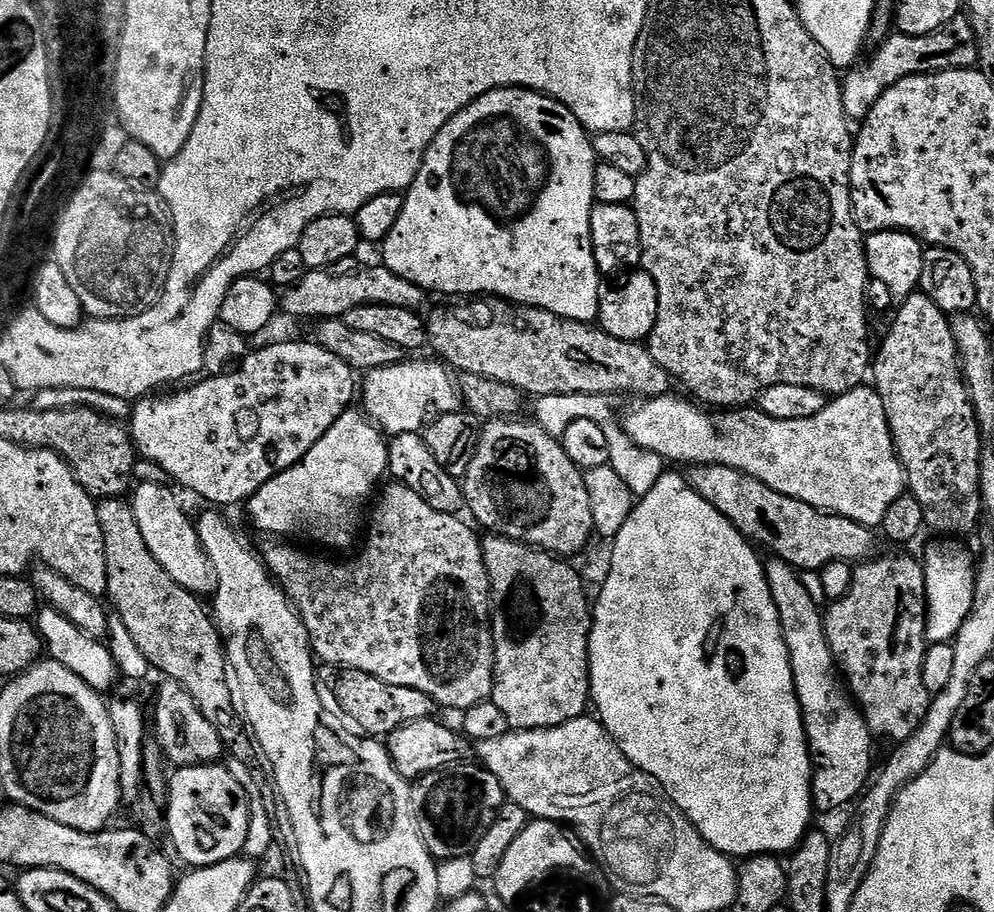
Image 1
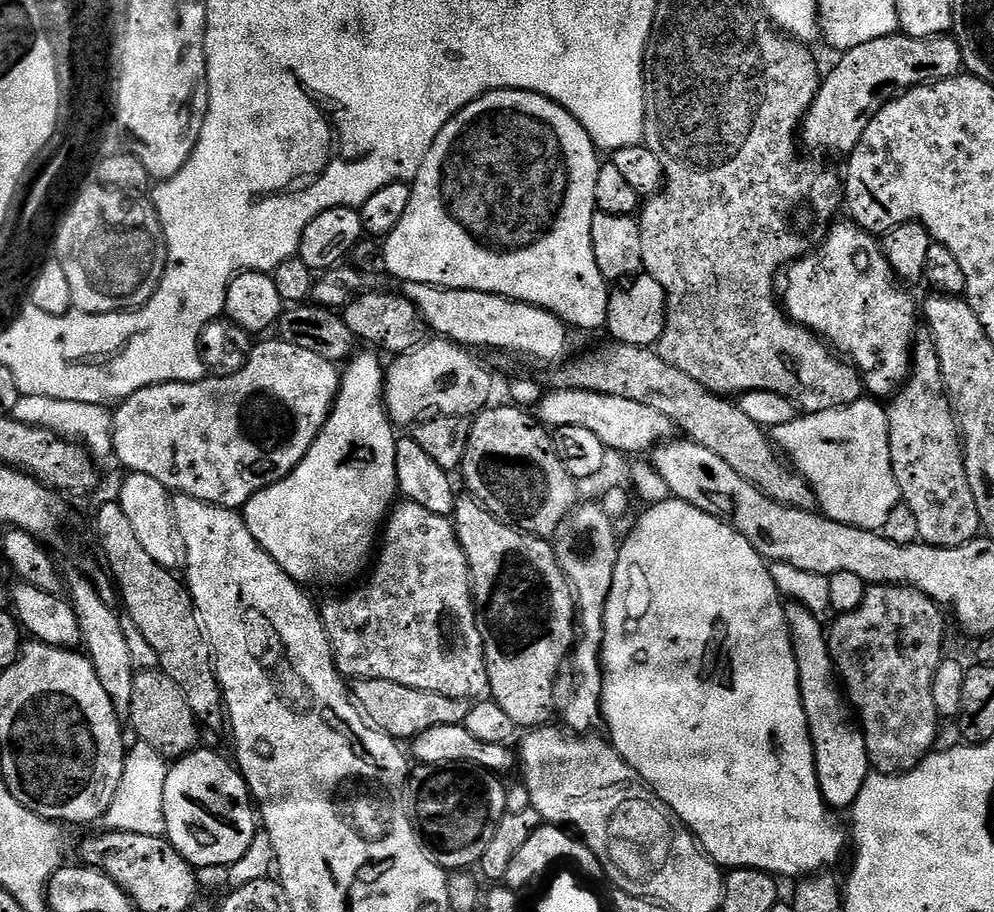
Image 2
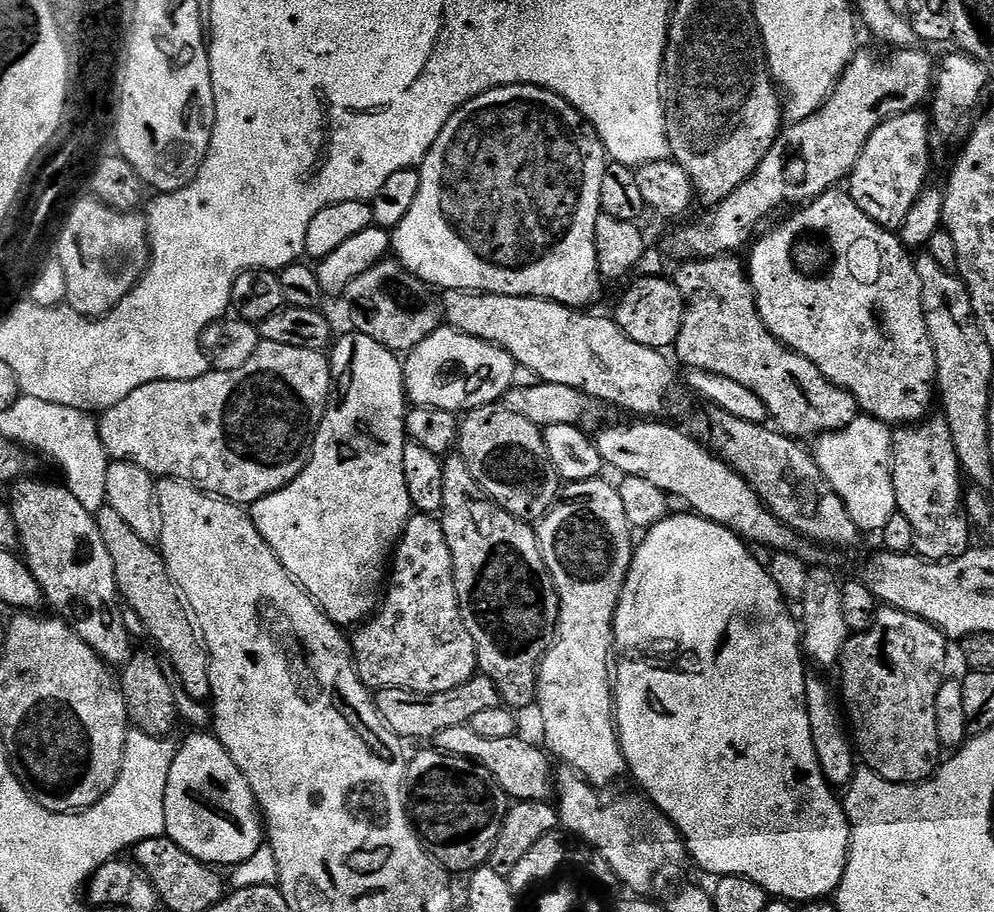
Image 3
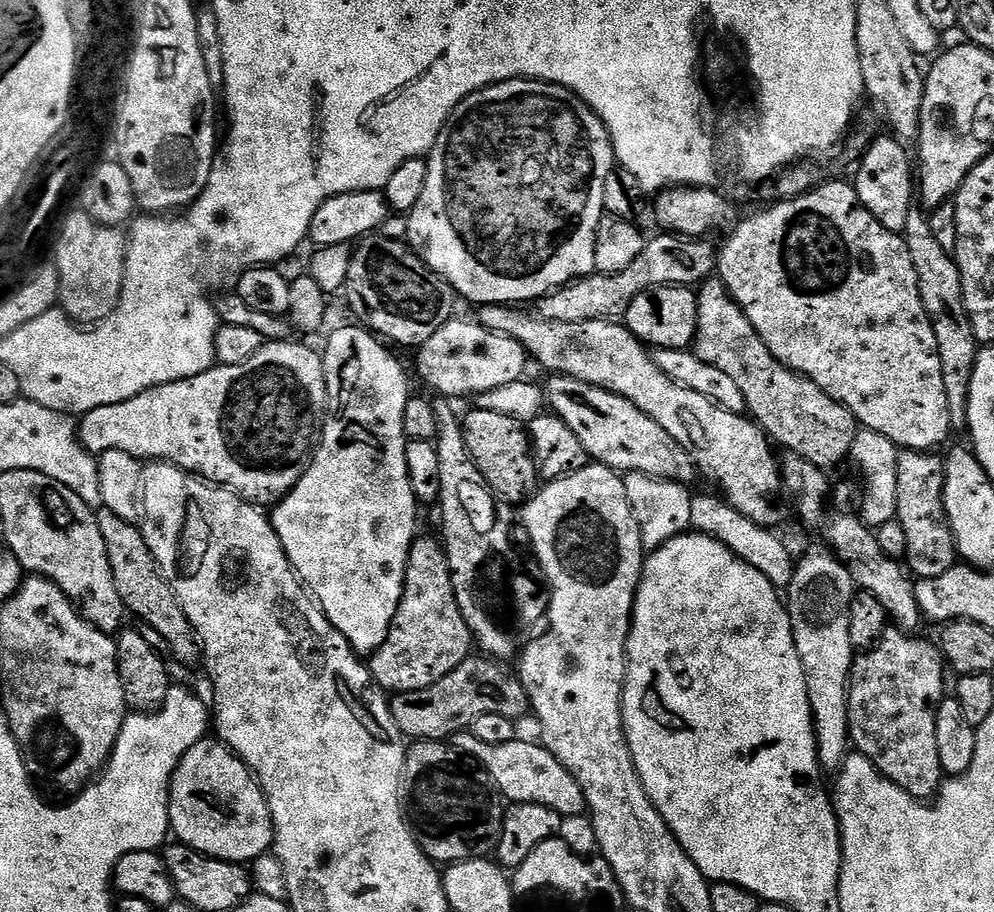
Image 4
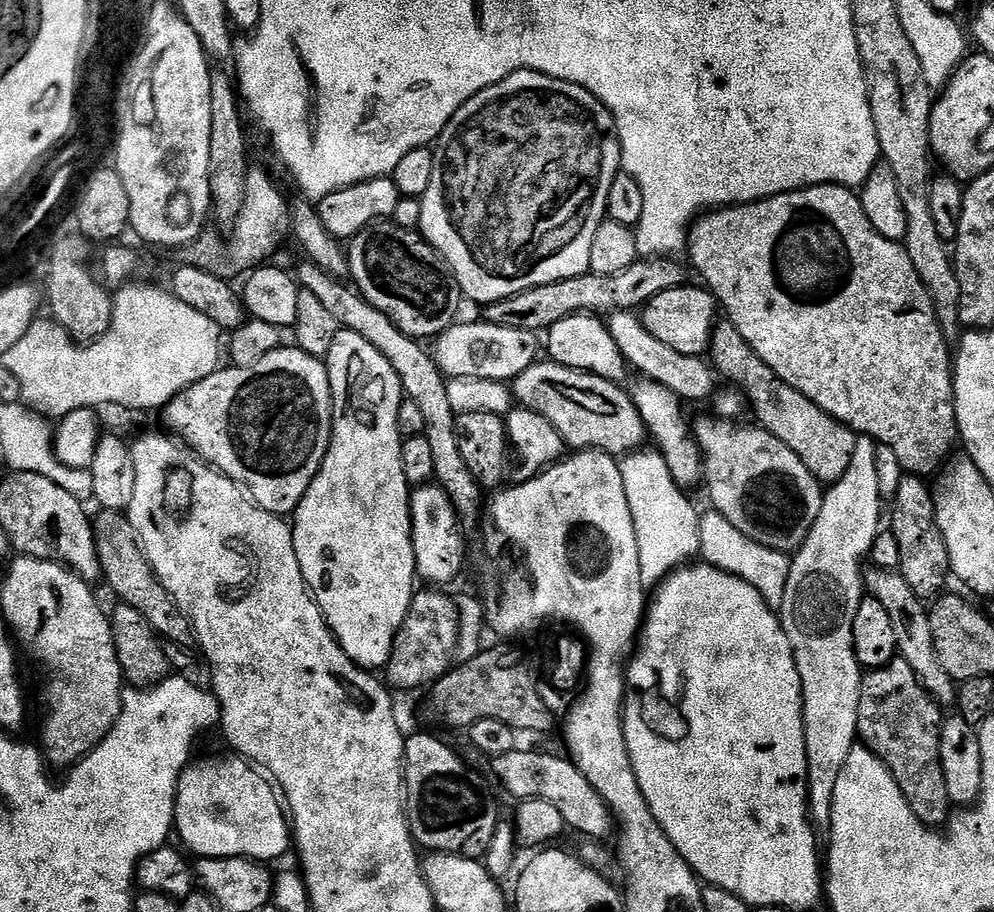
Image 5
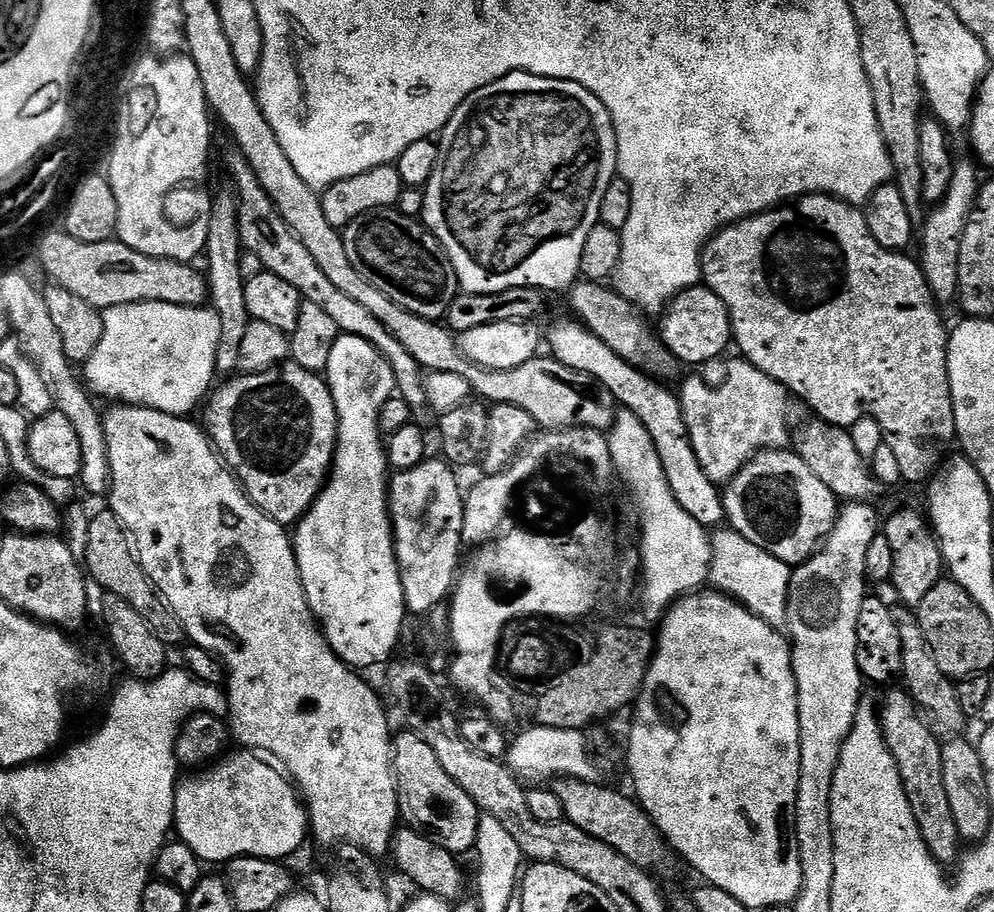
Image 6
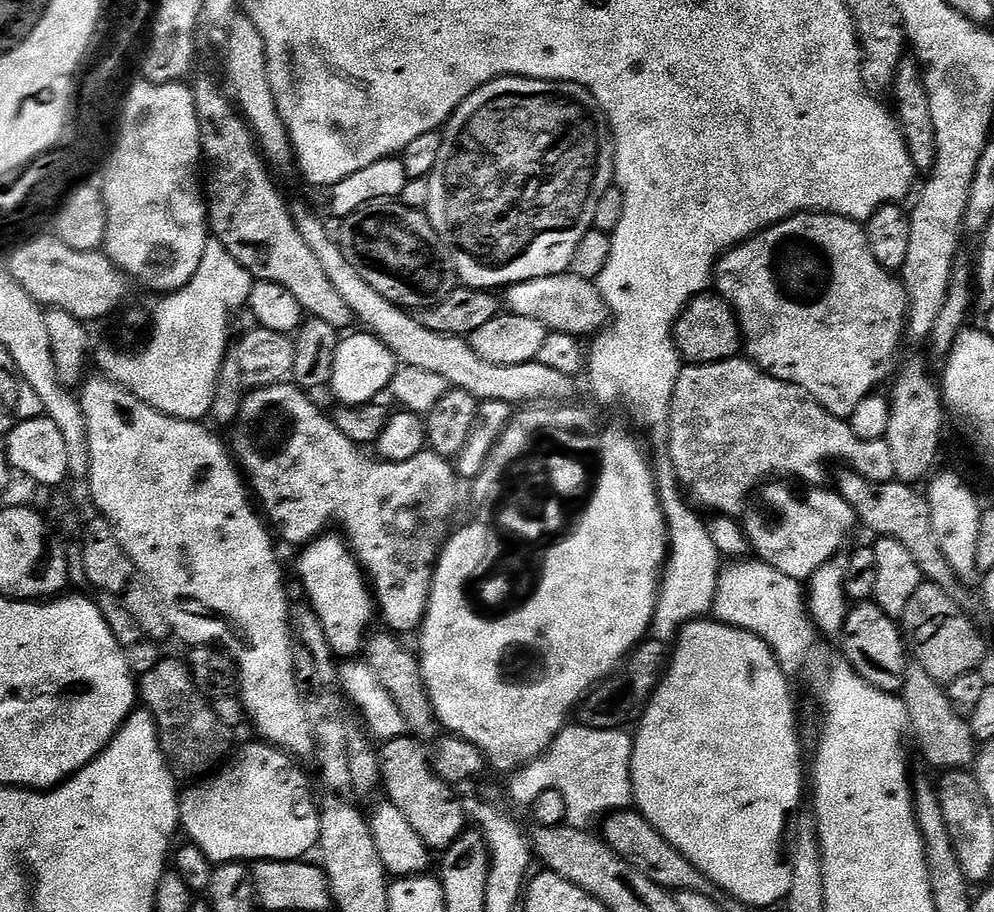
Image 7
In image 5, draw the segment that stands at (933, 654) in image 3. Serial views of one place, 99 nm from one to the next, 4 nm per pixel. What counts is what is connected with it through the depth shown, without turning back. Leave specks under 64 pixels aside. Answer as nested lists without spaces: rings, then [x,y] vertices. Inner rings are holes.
[[[902,659],[892,660],[884,668],[873,668],[860,681],[860,701],[858,702],[858,726],[856,735],[859,743],[868,748],[883,762],[888,773],[898,782],[906,802],[921,822],[936,830],[947,825],[950,819],[950,801],[946,794],[946,778],[942,778],[940,765],[940,725],[941,707],[919,684],[910,666]]]

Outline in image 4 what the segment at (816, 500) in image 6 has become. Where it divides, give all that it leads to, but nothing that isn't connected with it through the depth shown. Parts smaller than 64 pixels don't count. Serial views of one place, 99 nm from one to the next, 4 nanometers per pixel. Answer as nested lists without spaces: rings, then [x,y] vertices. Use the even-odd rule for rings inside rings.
[[[485,304],[479,312],[481,327],[517,340],[525,353],[531,359],[533,356],[548,374],[569,376],[613,392],[646,414],[646,418],[658,422],[658,426],[686,450],[697,473],[713,480],[724,491],[720,491],[723,499],[738,514],[771,530],[778,529],[783,522],[784,512],[780,509],[782,464],[772,453],[773,445],[764,435],[764,429],[747,415],[722,410],[722,406],[710,402],[710,398],[702,398],[695,390],[686,390],[686,386],[678,386],[678,382],[666,378],[649,349],[623,323],[611,320],[577,324],[550,322],[532,314],[523,316],[520,310],[507,304]]]

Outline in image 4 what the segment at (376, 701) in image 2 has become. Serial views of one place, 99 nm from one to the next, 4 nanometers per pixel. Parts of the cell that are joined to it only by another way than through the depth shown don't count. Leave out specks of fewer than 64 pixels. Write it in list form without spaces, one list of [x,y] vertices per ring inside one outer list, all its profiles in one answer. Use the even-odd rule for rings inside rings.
[[[470,654],[453,672],[446,674],[434,686],[423,688],[417,692],[402,692],[393,695],[390,700],[392,717],[398,726],[401,736],[412,742],[421,740],[447,741],[465,730],[471,729],[474,718],[482,718],[482,714],[502,714],[502,718],[510,718],[513,722],[519,721],[519,716],[528,716],[530,705],[528,695],[522,686],[519,675],[507,672],[507,667],[483,655]]]

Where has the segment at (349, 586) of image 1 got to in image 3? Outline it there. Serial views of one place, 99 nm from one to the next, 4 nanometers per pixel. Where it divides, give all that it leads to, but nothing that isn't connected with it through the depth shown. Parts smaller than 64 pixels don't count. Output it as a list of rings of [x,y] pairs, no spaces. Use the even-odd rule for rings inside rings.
[[[416,514],[405,524],[390,561],[390,575],[382,603],[353,632],[356,633],[350,636],[352,663],[358,678],[370,690],[393,688],[414,692],[417,696],[429,696],[442,690],[454,690],[454,686],[462,686],[462,682],[477,675],[474,638],[470,638],[462,622],[458,594],[454,590],[450,548],[446,546],[446,534],[439,519],[428,514]]]

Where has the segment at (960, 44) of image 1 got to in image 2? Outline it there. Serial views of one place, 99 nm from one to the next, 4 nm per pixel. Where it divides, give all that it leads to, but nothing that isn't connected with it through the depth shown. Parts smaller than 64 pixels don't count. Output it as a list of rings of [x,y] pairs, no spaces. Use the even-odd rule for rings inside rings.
[[[895,34],[888,37],[876,38],[870,42],[864,42],[860,46],[848,50],[839,57],[840,61],[833,66],[832,69],[827,69],[826,75],[820,81],[820,89],[814,98],[814,102],[808,108],[808,113],[804,115],[802,121],[802,144],[808,148],[821,148],[824,152],[844,152],[843,154],[850,154],[858,146],[858,142],[862,138],[862,134],[866,130],[866,126],[870,126],[870,122],[874,118],[874,114],[878,114],[880,107],[889,98],[895,97],[901,90],[909,88],[916,88],[919,84],[933,84],[939,80],[948,80],[952,76],[961,75],[964,68],[964,59],[960,53],[958,42],[951,35],[945,34],[943,36],[927,36],[926,38],[914,38],[913,36],[905,36],[903,34]]]

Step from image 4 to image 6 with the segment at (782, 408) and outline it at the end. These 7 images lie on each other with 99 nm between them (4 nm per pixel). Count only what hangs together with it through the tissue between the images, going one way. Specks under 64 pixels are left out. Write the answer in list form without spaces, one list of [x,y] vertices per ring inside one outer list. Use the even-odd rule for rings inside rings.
[[[812,418],[809,424],[804,424],[795,429],[794,451],[797,456],[810,466],[818,479],[841,501],[844,502],[872,502],[879,494],[882,484],[868,473],[866,458],[858,454],[858,446],[854,446],[854,438],[851,431],[846,428],[836,428],[832,424],[827,424],[825,420]]]

